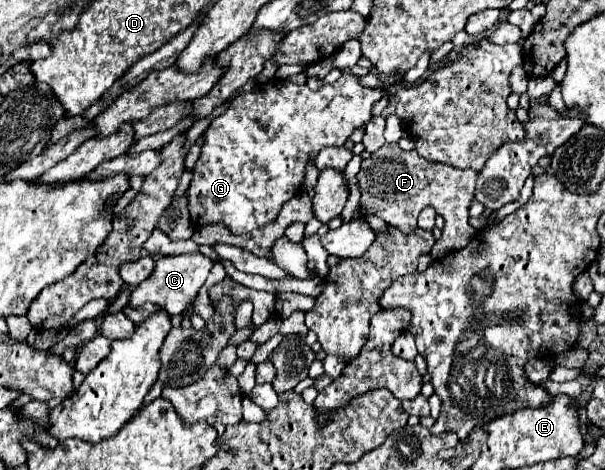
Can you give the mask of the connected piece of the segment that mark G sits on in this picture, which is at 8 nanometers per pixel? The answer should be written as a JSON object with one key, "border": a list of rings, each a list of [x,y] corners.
{"border":[[[345,73],[335,83],[325,83],[317,91],[311,91],[307,85],[271,79],[267,83],[257,83],[251,91],[239,95],[205,131],[205,145],[189,185],[189,213],[193,225],[203,227],[209,223],[225,223],[231,233],[241,235],[275,221],[283,203],[303,189],[307,157],[315,157],[319,149],[327,145],[343,145],[355,127],[361,127],[371,119],[371,109],[383,95],[383,87],[363,87],[357,75]]]}

